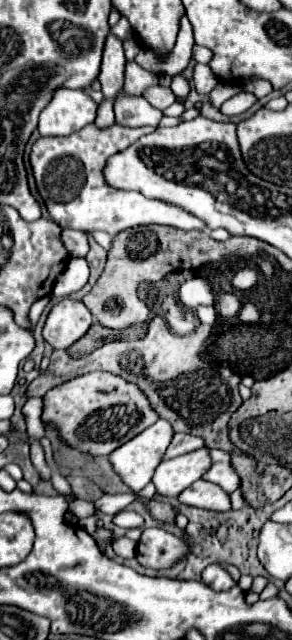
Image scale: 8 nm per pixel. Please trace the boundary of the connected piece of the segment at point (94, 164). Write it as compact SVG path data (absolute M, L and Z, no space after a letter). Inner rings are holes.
M87 124L71 136L39 138L31 148L29 162L33 168L37 190L45 202L51 220L61 228L73 228L83 232L103 230L111 236L119 234L121 230L145 224L165 224L181 230L203 230L205 224L199 218L177 206L161 200L143 198L139 192L115 190L105 182L103 170L109 156L125 150L143 134L149 134L153 130L155 128L125 128L119 124L101 130L95 124Z

